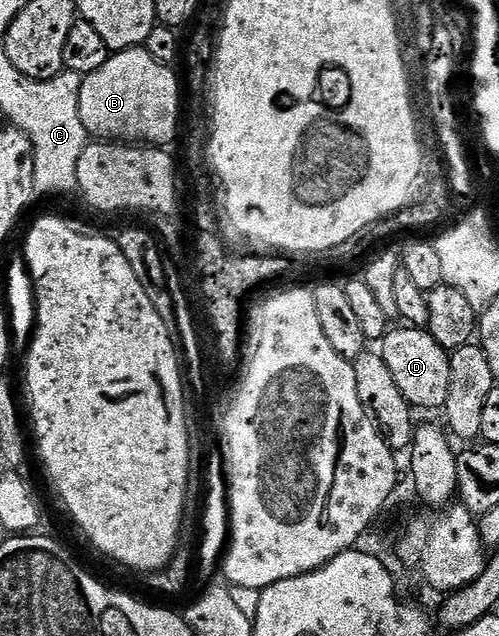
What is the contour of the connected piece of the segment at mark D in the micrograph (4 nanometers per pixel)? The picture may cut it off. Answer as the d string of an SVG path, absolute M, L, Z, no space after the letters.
M391 327L387 331L386 337L380 342L380 351L400 394L404 394L411 409L445 409L448 402L448 386L452 382L450 352L442 348L440 342L436 342L436 338L432 338L426 328L397 327Z

